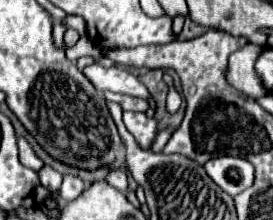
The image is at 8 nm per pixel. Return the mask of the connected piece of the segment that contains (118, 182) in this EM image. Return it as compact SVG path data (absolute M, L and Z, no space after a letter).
M122 169L112 171L112 173L108 175L108 183L110 183L112 187L120 189L122 193L126 193L126 189L128 189L128 177L126 177L126 173L124 173Z

